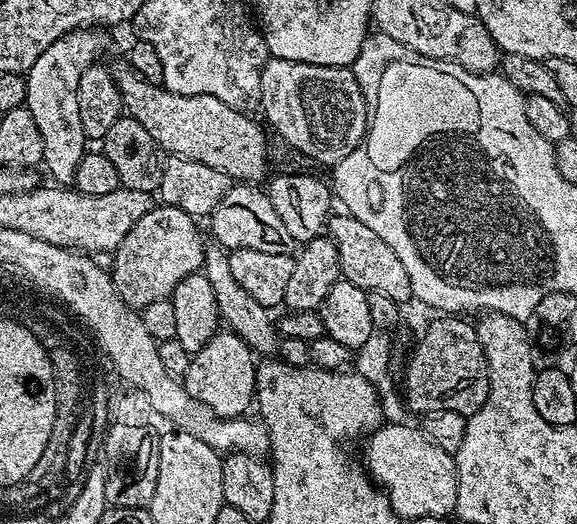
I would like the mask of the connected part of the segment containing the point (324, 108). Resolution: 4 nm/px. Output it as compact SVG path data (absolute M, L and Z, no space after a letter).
M269 59L262 71L262 95L260 104L266 107L269 127L276 131L296 150L306 157L333 166L363 146L368 131L367 93L354 77L353 67L333 68L319 64L305 64L291 60Z

